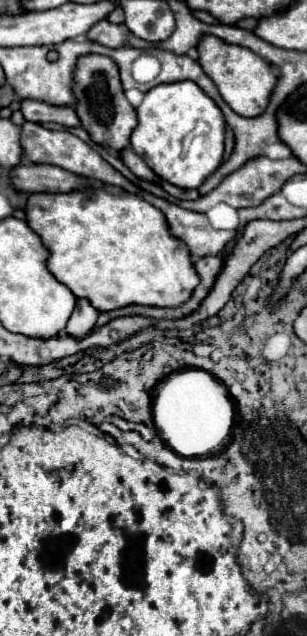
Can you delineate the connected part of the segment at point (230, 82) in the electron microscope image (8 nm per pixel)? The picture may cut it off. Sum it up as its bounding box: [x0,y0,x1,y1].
[198,35,278,117]

